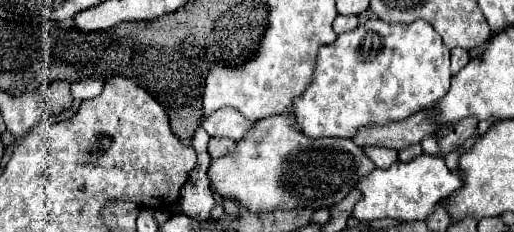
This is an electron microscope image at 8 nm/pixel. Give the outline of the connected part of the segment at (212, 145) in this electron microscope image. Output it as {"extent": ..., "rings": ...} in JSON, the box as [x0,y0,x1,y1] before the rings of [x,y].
{"extent":[208,139,236,159],"rings":[[[210,139],[210,143],[208,143],[208,153],[212,159],[226,157],[226,155],[234,153],[234,149],[236,149],[236,143],[232,139]]]}

